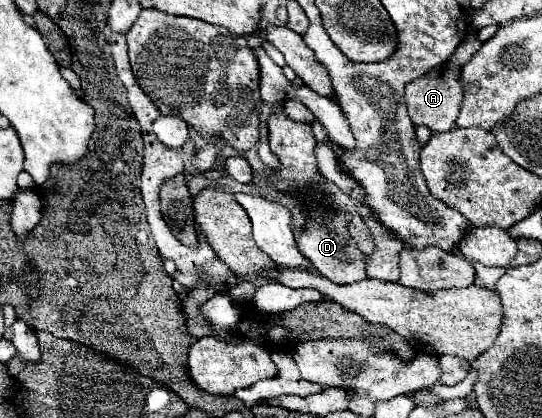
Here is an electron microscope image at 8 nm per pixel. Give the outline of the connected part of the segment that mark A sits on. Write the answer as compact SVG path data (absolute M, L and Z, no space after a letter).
M477 33L465 37L465 41L459 43L459 47L455 49L455 53L451 55L449 61L431 69L429 73L411 81L405 87L405 101L407 101L407 109L409 109L409 117L411 117L413 125L427 125L435 133L443 133L443 131L449 131L455 127L455 121L457 121L457 115L461 109L461 101L463 101L461 69L463 69L463 63L467 63L475 55L475 51L479 51L481 45L483 43L479 43Z

